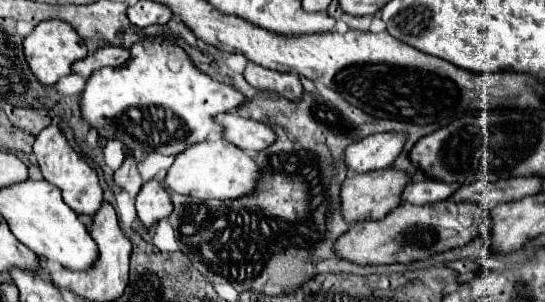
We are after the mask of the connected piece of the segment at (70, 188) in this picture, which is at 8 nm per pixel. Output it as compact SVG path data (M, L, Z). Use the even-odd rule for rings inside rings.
M48 126L36 136L34 154L36 154L36 162L38 162L44 178L62 190L64 202L74 212L92 216L102 206L102 186L98 182L96 170L72 148L72 144L68 142L68 138L64 136L64 132L58 126Z

